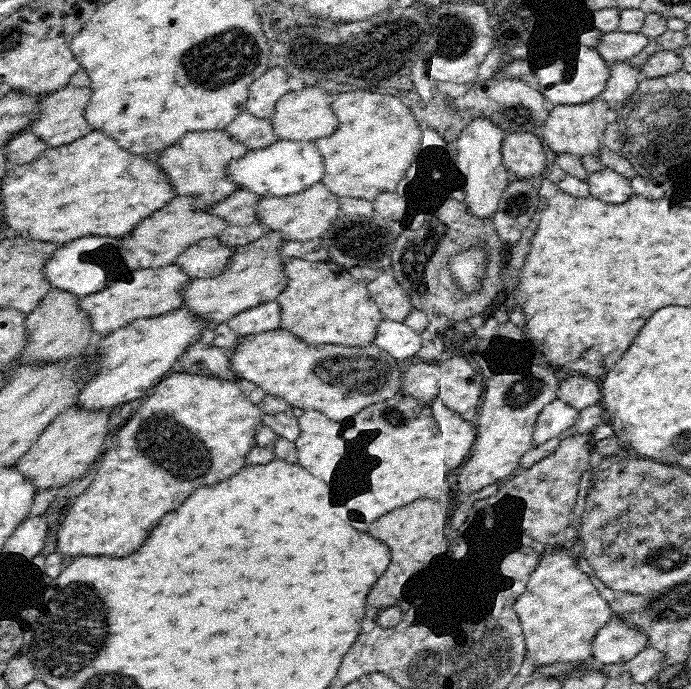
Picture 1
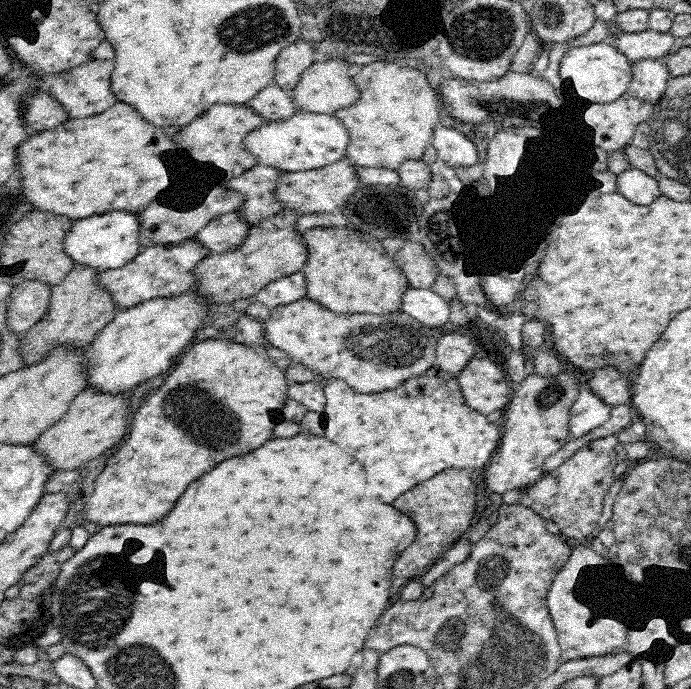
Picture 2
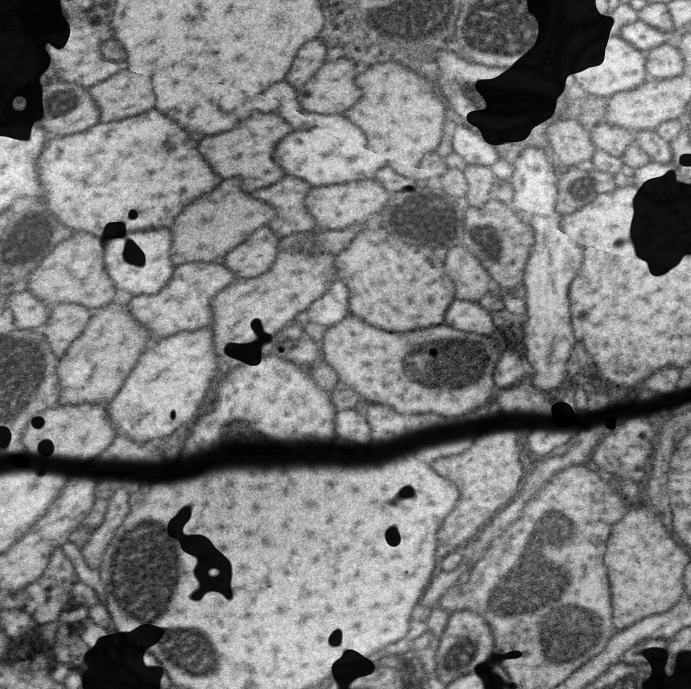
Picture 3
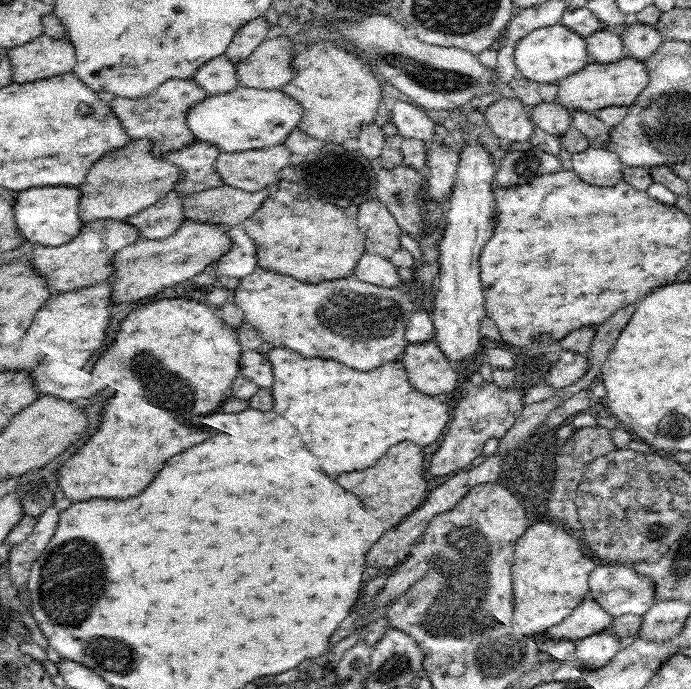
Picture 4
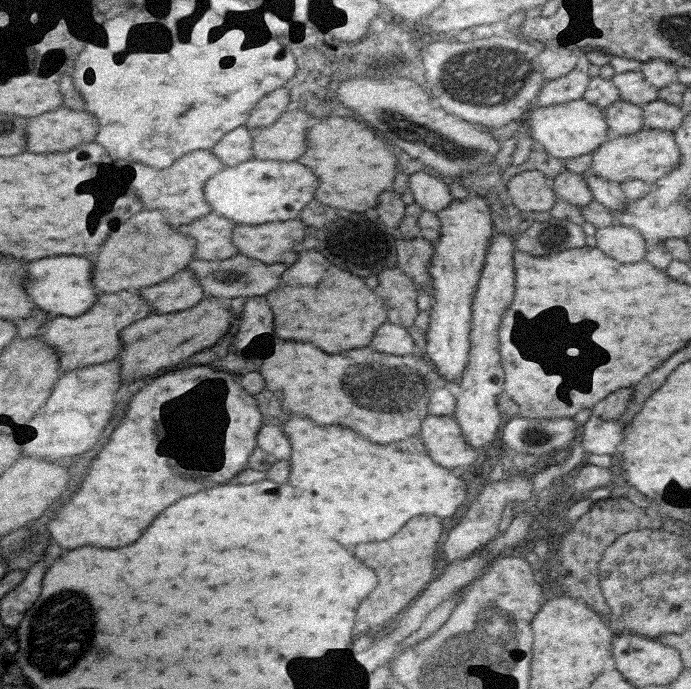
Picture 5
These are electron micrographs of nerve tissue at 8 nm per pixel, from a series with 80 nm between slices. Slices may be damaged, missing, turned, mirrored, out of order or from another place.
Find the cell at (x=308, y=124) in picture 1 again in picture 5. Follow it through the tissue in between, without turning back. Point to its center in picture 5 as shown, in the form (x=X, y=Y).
(x=286, y=140)

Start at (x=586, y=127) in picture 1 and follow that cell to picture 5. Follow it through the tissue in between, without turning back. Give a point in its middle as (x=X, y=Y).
(x=648, y=157)

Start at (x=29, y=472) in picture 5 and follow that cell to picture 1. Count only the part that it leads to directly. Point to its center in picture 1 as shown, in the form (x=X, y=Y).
(x=66, y=450)

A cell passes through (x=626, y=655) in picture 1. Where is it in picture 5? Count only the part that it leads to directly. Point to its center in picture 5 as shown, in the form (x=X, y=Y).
(x=644, y=662)

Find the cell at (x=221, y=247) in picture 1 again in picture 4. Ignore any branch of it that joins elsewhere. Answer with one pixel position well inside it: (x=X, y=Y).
(x=163, y=219)

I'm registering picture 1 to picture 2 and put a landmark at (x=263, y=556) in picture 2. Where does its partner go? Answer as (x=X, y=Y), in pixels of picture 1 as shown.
(x=232, y=584)

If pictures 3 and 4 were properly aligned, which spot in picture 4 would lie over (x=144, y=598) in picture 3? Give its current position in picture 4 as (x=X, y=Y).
(x=75, y=607)

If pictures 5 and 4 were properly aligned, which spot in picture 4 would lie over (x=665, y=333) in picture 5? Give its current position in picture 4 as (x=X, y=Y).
(x=640, y=256)

